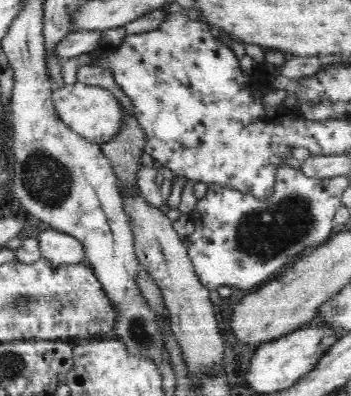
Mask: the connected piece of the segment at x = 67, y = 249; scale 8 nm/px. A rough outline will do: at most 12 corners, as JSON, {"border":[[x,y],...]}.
{"border":[[57,230],[38,235],[42,256],[54,264],[85,258],[76,237]]}

